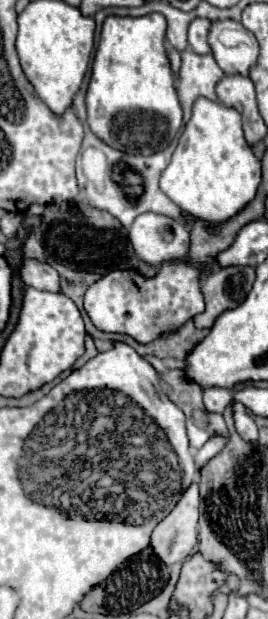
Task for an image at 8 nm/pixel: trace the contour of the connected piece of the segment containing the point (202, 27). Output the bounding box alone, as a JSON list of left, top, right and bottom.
[188,20,210,54]

